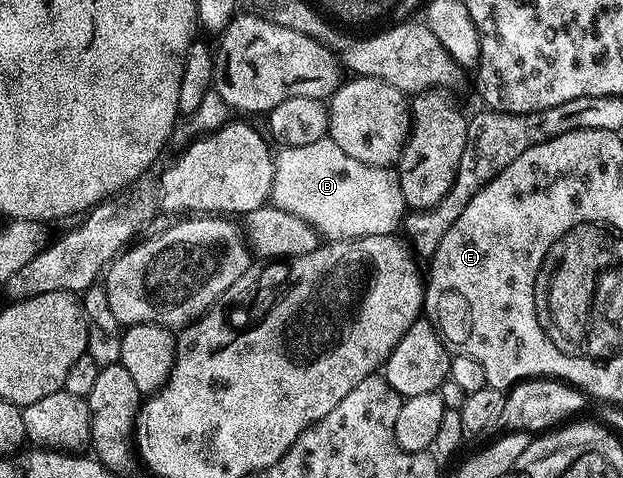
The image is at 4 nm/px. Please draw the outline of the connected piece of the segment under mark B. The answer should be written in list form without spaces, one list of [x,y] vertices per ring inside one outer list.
[[[330,138],[310,142],[310,146],[280,148],[274,163],[271,203],[310,222],[329,241],[391,236],[401,227],[406,205],[399,175],[392,168],[358,162]]]

